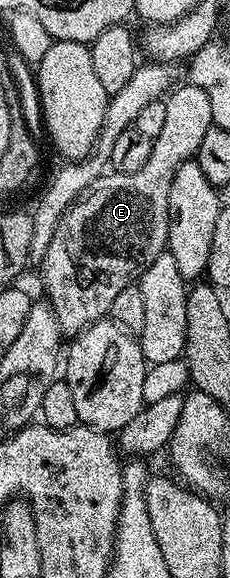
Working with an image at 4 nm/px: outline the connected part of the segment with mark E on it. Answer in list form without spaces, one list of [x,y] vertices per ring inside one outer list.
[[[180,84],[175,87],[163,99],[166,104],[166,120],[162,127],[162,132],[158,132],[158,136],[152,139],[152,151],[150,152],[150,160],[146,160],[146,164],[139,172],[130,172],[129,174],[117,174],[115,172],[105,172],[101,178],[94,184],[90,184],[90,188],[86,192],[82,192],[78,196],[78,200],[74,200],[74,204],[70,204],[68,211],[58,220],[58,228],[54,228],[54,237],[50,240],[50,248],[46,248],[43,258],[39,259],[40,278],[44,281],[44,290],[46,301],[52,307],[54,316],[58,320],[61,331],[65,335],[75,336],[81,330],[85,330],[91,326],[93,322],[101,321],[107,315],[110,303],[118,296],[118,292],[122,292],[122,288],[134,286],[139,283],[142,272],[146,272],[146,268],[150,268],[150,264],[154,264],[154,260],[158,260],[158,256],[165,253],[168,244],[168,205],[170,204],[170,184],[174,180],[174,172],[183,162],[191,162],[195,159],[198,152],[198,144],[202,144],[202,140],[206,137],[206,132],[211,128],[212,113],[210,112],[210,99],[206,97],[206,92],[202,92],[202,88],[191,84]]]

